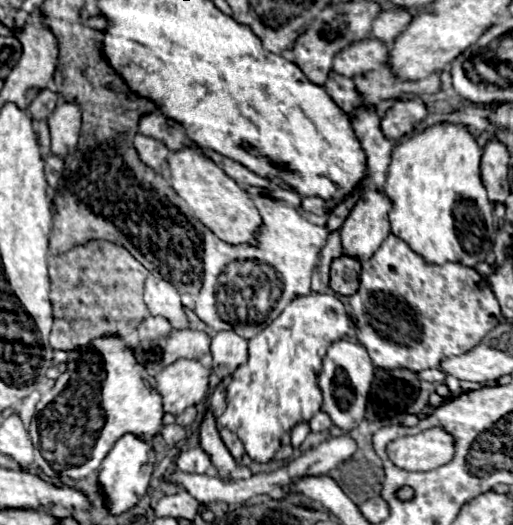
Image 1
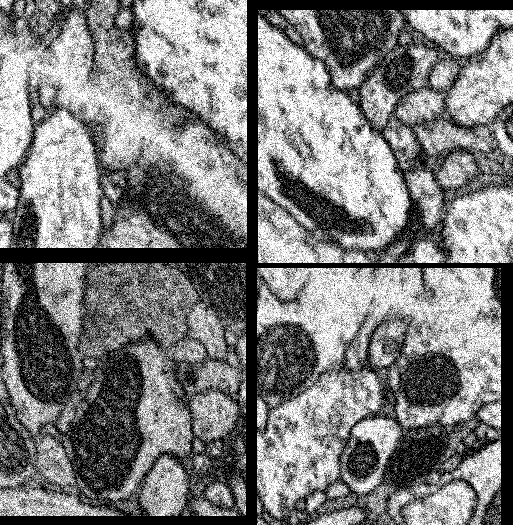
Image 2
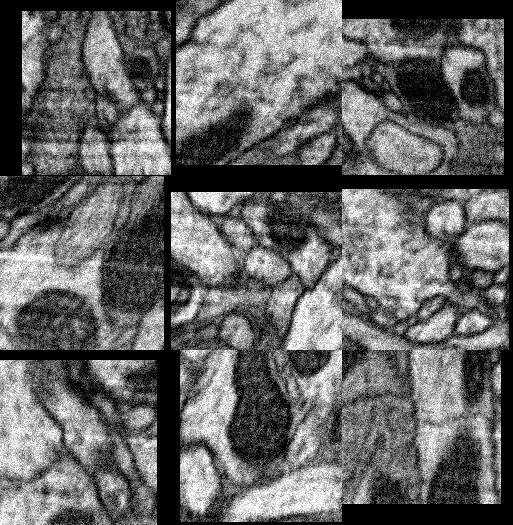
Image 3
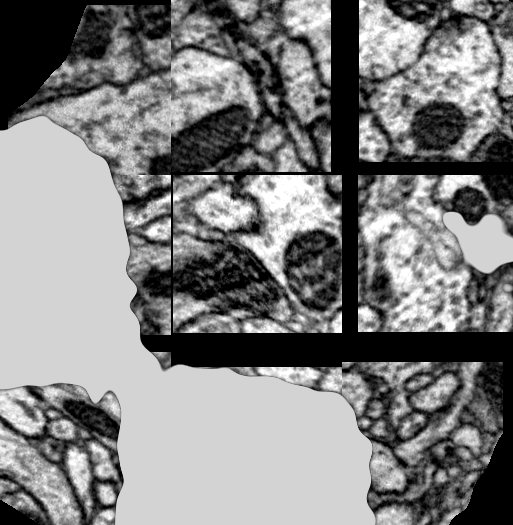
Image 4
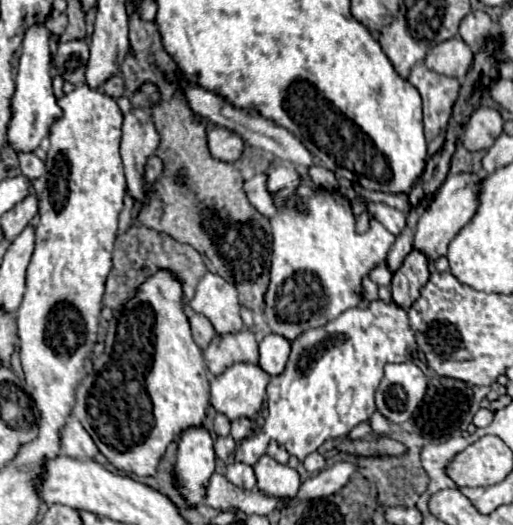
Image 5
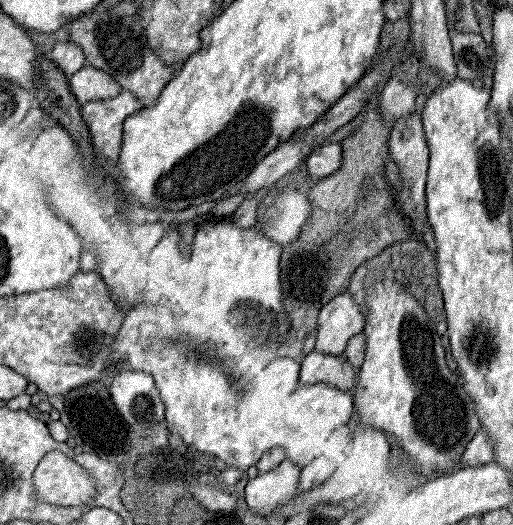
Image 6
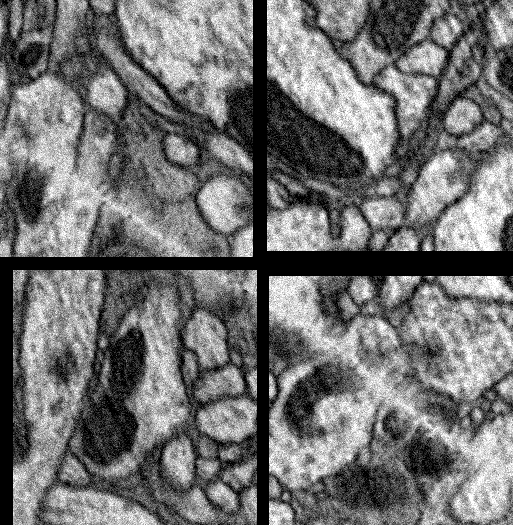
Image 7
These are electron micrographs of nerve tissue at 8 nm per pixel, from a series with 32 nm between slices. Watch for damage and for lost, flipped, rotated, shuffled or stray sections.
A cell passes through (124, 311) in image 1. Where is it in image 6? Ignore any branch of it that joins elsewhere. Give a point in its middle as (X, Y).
(408, 262)

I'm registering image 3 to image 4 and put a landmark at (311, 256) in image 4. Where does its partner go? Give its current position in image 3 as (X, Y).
(45, 314)

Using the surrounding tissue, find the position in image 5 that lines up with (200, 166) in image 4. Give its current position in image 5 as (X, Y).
(326, 150)

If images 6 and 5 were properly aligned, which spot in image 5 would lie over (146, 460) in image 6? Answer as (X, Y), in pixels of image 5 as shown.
(396, 443)

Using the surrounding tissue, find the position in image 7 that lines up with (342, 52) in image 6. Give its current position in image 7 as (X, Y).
(160, 43)

